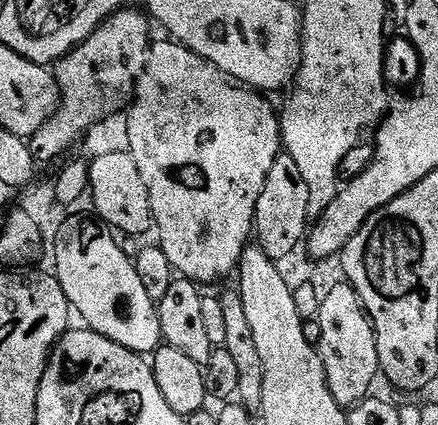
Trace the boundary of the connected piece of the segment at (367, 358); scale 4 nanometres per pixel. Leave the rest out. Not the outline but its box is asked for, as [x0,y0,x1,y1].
[319,283,381,407]

